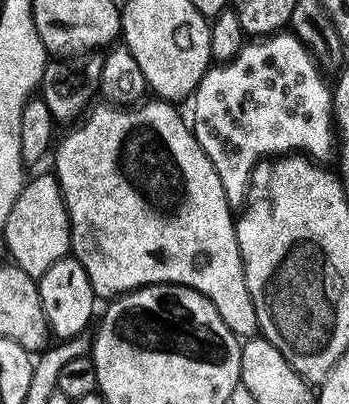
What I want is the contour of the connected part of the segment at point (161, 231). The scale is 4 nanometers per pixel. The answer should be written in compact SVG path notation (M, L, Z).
M161 98L133 106L99 103L74 126L79 128L71 127L71 132L57 141L52 168L70 219L70 252L84 266L95 297L117 298L150 284L183 284L216 306L232 334L240 338L259 335L256 306L252 306L244 278L236 216L230 213L232 200L220 182L220 174L216 174L216 166L196 142L187 117L185 120L173 103Z

